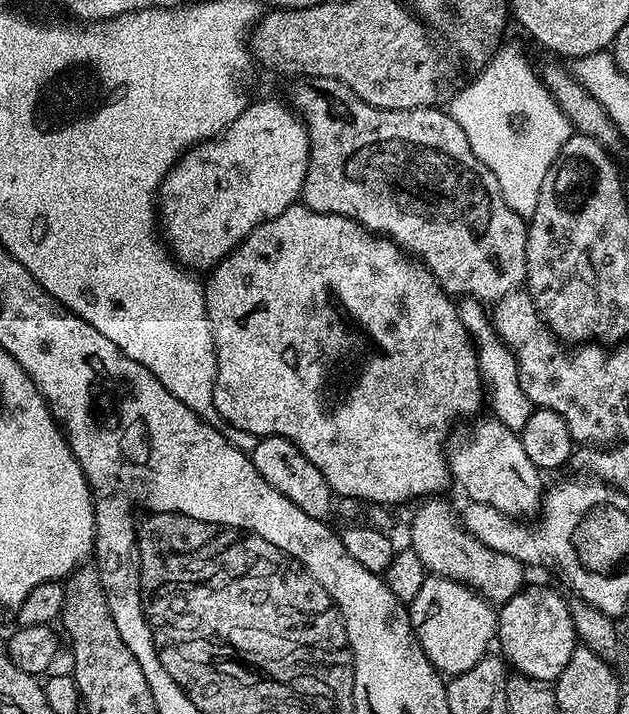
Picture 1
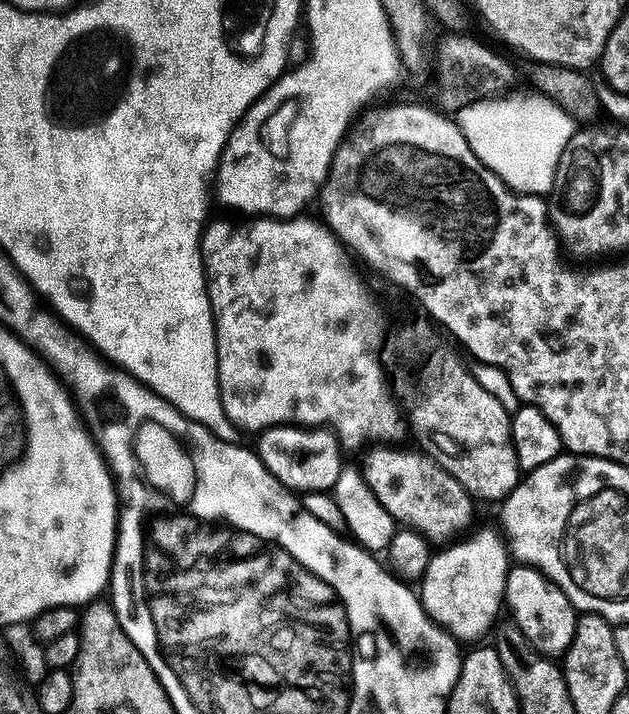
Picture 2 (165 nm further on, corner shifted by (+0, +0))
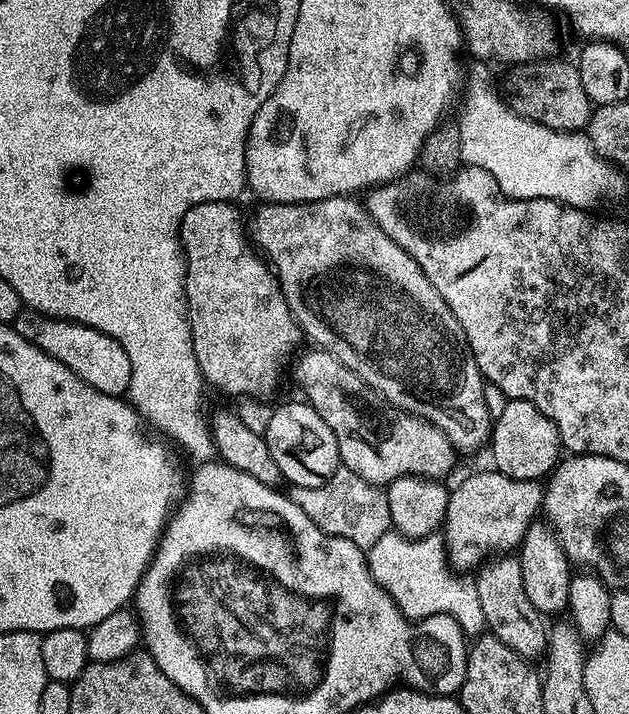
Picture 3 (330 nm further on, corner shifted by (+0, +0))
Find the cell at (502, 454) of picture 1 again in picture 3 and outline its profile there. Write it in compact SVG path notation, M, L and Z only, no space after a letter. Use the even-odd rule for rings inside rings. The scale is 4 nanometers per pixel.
M331 196L309 204L265 203L260 206L264 208L260 208L256 212L256 238L261 244L259 247L274 267L280 288L283 289L284 297L292 310L292 316L300 324L301 333L306 334L307 339L309 336L316 343L313 345L317 349L329 352L334 358L338 358L338 362L342 362L350 370L354 370L358 374L358 378L365 380L368 386L380 393L392 407L400 408L411 416L422 418L433 424L438 430L442 430L442 434L446 434L446 438L452 443L453 448L461 453L472 452L475 448L482 447L483 444L485 447L492 435L494 418L488 413L484 397L486 381L480 375L478 366L474 362L474 354L466 342L466 334L462 330L458 318L454 318L454 314L450 310L450 306L446 306L442 294L438 294L438 290L434 290L434 286L430 286L430 278L426 278L426 274L422 274L422 266L418 266L418 262L414 262L414 258L410 258L410 254L406 254L406 250L402 250L402 246L398 246L398 242L391 240L380 229L379 224L372 221L372 216L363 203L355 204L352 200L355 199L348 196Z

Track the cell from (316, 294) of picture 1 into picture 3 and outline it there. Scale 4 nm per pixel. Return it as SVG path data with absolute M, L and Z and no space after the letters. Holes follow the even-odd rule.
M226 200L199 204L188 211L181 228L181 243L188 266L185 292L188 295L192 339L200 373L211 387L213 384L233 398L268 398L279 386L280 375L288 359L295 354L302 333L269 261L255 247L252 249L248 245L244 237L244 220L236 206Z

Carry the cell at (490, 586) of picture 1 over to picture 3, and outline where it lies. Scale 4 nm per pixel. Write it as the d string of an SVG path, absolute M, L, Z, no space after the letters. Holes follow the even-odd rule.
M323 350L305 354L296 372L304 383L307 403L334 430L340 462L366 482L377 486L393 484L403 476L422 476L443 481L456 464L457 449L430 422L394 408L380 393L368 386L354 370Z

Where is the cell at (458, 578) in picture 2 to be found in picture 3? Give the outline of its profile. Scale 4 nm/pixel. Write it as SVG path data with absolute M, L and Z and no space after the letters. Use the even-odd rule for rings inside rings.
M495 470L476 472L468 476L448 498L448 512L444 516L442 535L448 553L448 562L453 569L476 570L485 562L499 557L517 547L518 528L537 519L544 503L544 488L539 480L515 480Z

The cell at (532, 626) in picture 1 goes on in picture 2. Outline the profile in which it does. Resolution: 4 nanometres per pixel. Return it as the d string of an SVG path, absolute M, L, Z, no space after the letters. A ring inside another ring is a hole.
M517 563L509 567L506 586L504 587L504 604L512 607L511 619L516 621L522 634L545 656L555 657L564 654L575 636L578 613L562 594L562 590L549 580L540 569L530 564Z

